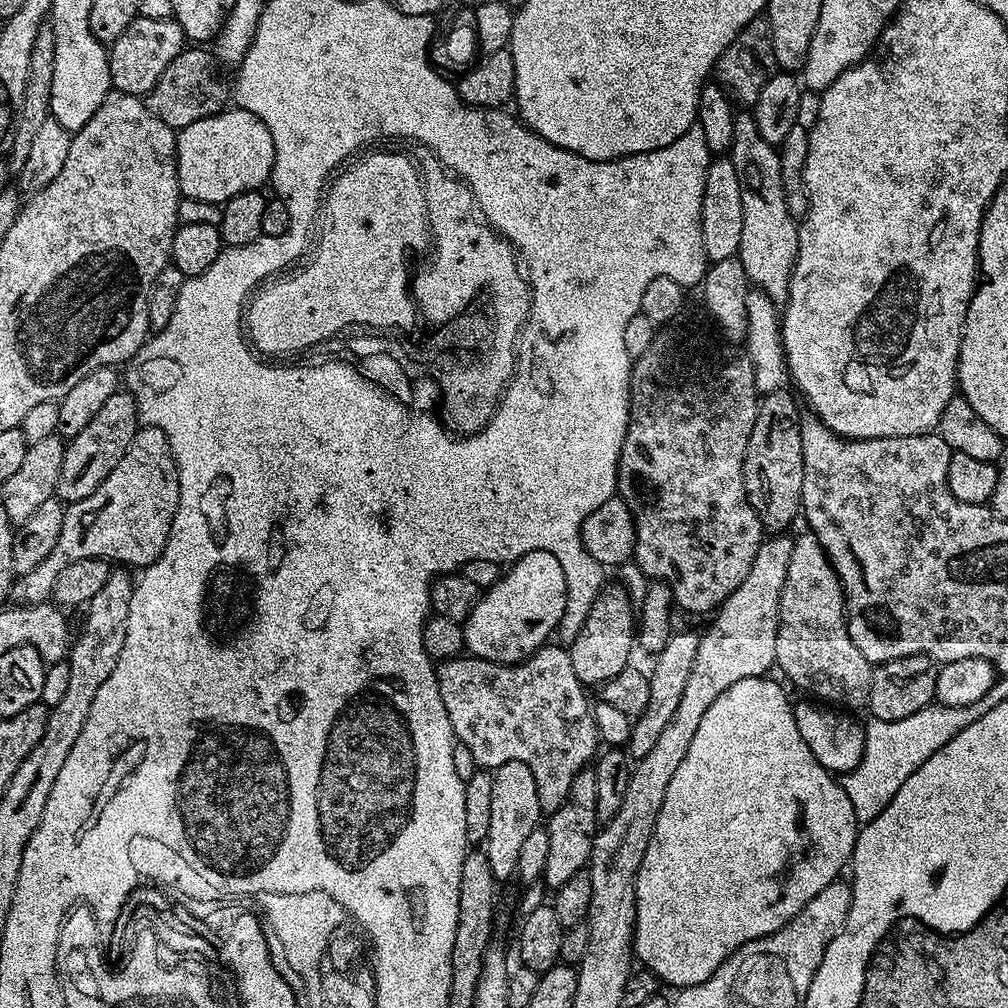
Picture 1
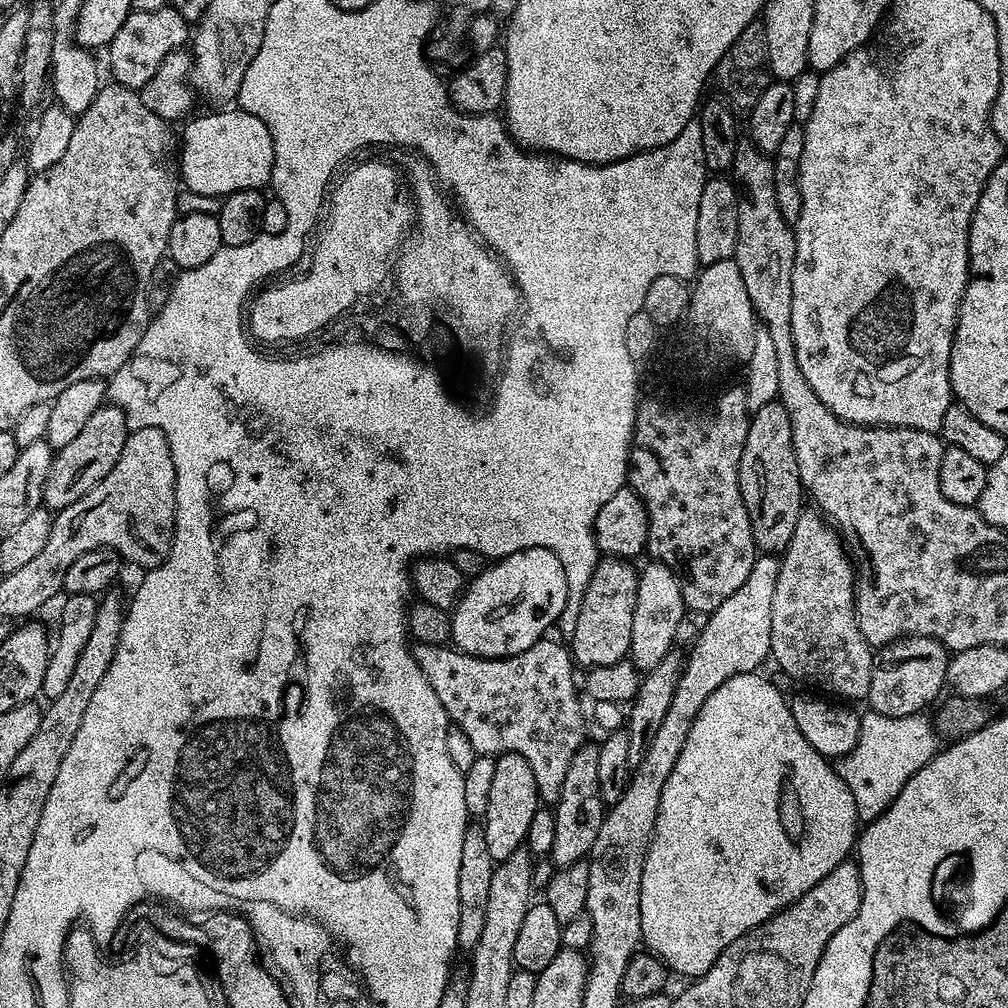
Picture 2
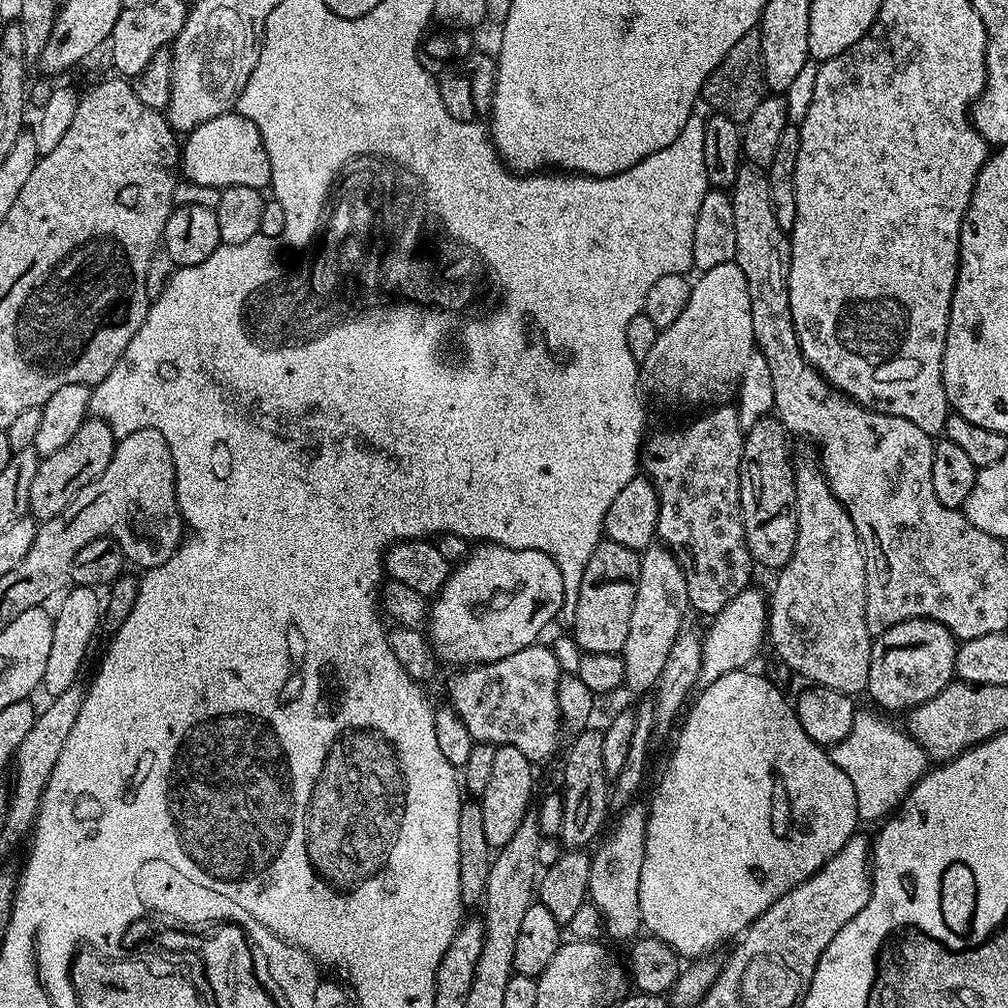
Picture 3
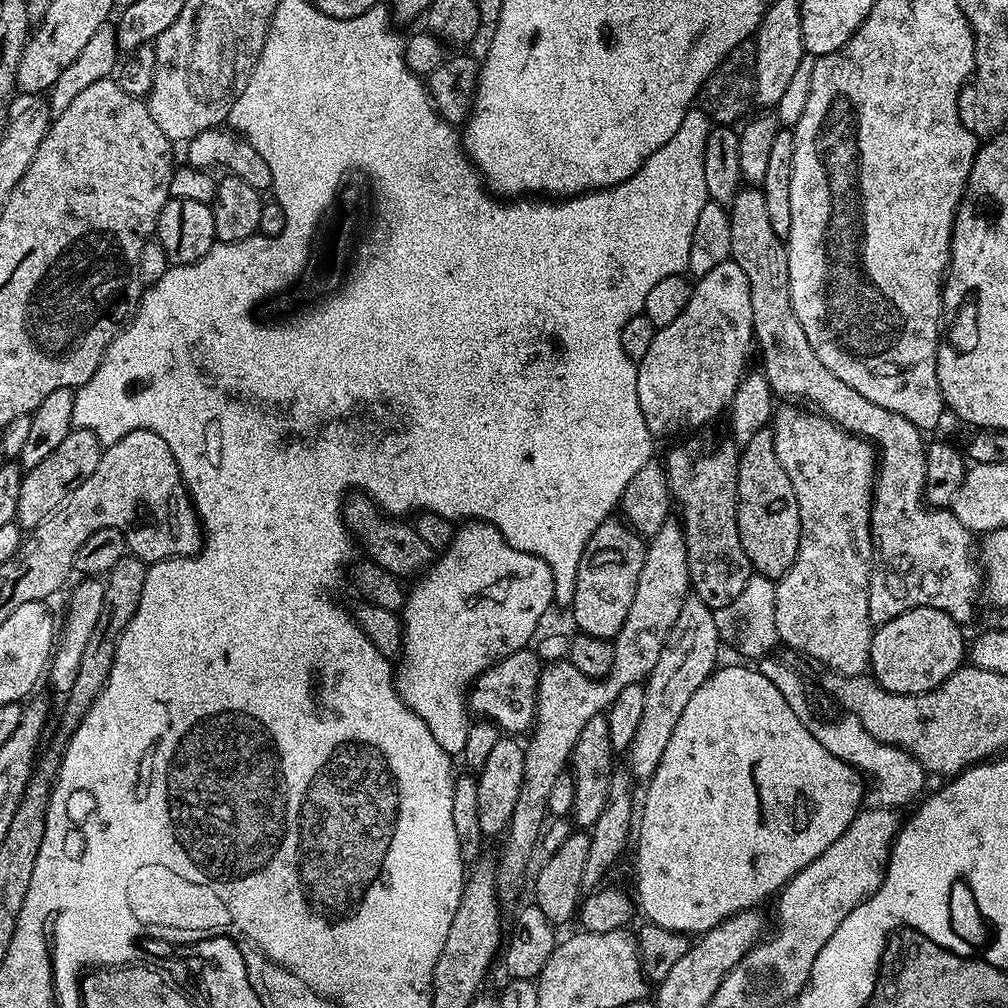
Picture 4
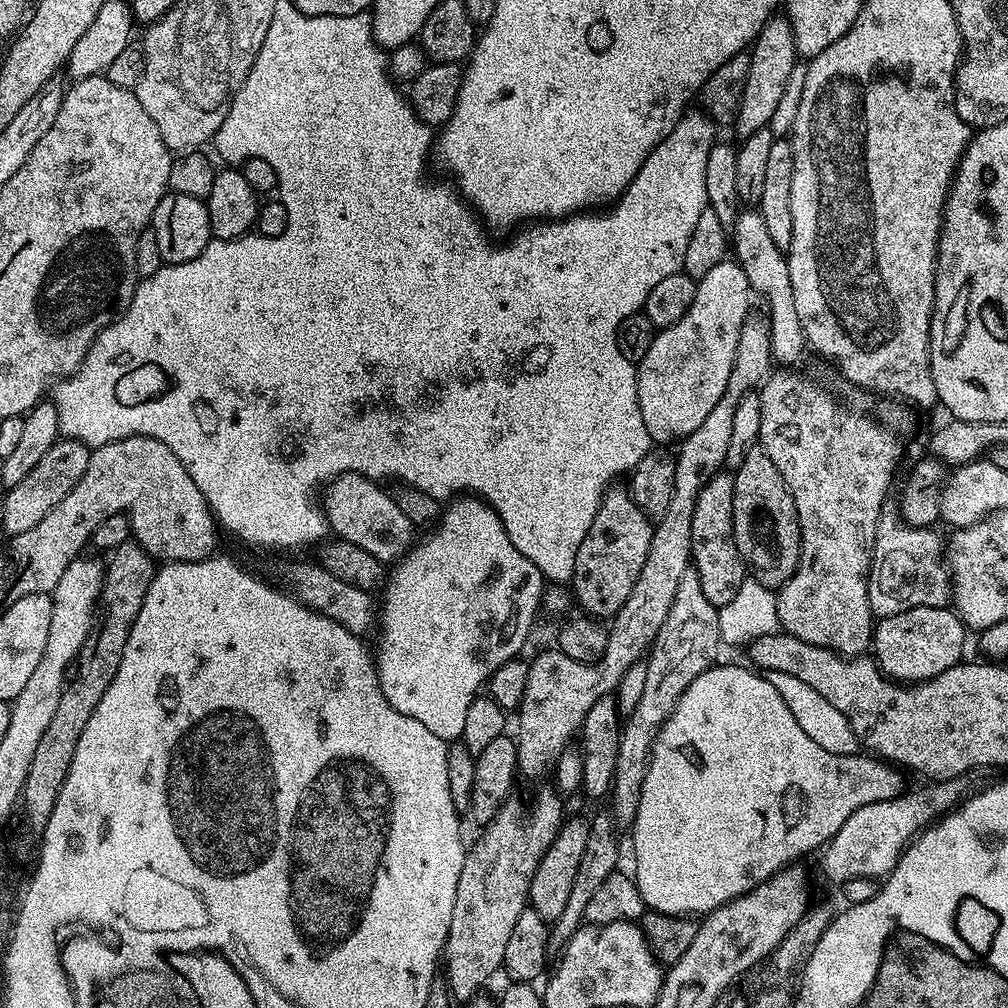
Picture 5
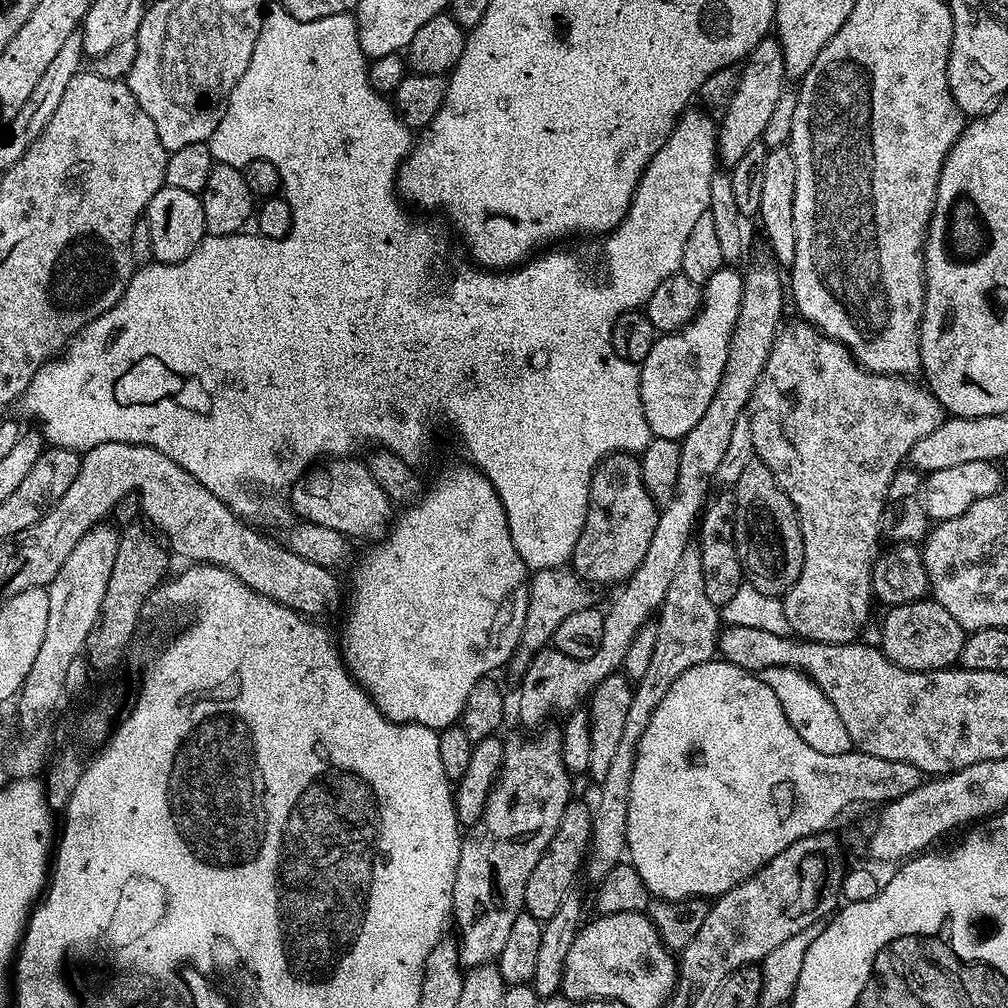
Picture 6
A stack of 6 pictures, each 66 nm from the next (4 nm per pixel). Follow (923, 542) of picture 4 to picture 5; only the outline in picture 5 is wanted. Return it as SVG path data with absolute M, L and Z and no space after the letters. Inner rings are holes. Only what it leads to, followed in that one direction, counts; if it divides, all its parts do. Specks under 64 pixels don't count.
M741 210L730 226L730 252L749 279L751 291L768 303L766 319L770 330L772 359L780 366L796 366L806 352L802 322L798 322L798 310L794 307L794 290L790 286L790 270L785 249L774 246L766 231L759 210ZM885 503L880 512L880 521L876 531L876 541L872 551L872 568L868 572L868 601L872 607L872 615L876 618L902 614L902 610L910 610L918 606L934 606L943 608L952 599L952 582L946 563L946 544L936 533L935 527L915 528L907 524L899 514L897 505Z

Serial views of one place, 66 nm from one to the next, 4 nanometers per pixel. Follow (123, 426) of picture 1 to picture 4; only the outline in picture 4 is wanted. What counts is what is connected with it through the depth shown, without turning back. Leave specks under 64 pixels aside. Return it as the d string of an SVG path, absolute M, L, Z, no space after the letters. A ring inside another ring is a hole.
M73 427L71 432L58 442L58 446L48 457L42 458L38 466L27 469L20 477L18 506L15 523L21 529L31 530L40 525L52 512L56 511L70 493L76 489L95 470L100 460L102 445L100 439L90 430Z

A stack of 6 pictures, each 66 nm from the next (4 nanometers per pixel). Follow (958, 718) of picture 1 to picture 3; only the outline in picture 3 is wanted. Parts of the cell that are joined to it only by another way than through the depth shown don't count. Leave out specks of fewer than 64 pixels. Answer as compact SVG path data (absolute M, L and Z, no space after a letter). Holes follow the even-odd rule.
M860 714L854 718L846 738L828 748L828 757L854 785L858 814L864 822L880 822L889 814L895 813L910 794L912 787L930 768L924 748L901 725L899 728L888 720L871 720L870 717Z

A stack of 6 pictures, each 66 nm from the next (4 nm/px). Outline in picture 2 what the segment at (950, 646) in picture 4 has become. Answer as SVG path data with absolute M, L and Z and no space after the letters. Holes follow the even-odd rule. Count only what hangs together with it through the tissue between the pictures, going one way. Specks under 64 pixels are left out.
M904 636L893 644L884 645L872 662L867 707L890 718L914 716L928 710L924 708L931 709L941 699L940 691L945 691L948 683L949 659L948 649L929 636Z

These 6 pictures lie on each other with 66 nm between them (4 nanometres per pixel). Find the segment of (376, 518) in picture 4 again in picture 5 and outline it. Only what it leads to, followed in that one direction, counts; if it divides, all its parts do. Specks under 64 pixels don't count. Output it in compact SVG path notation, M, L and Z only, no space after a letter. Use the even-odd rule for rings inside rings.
M343 472L323 489L322 507L333 537L354 542L354 546L366 550L366 554L374 554L381 562L399 562L414 543L414 525L396 505L393 493L384 488L387 487L360 472Z

